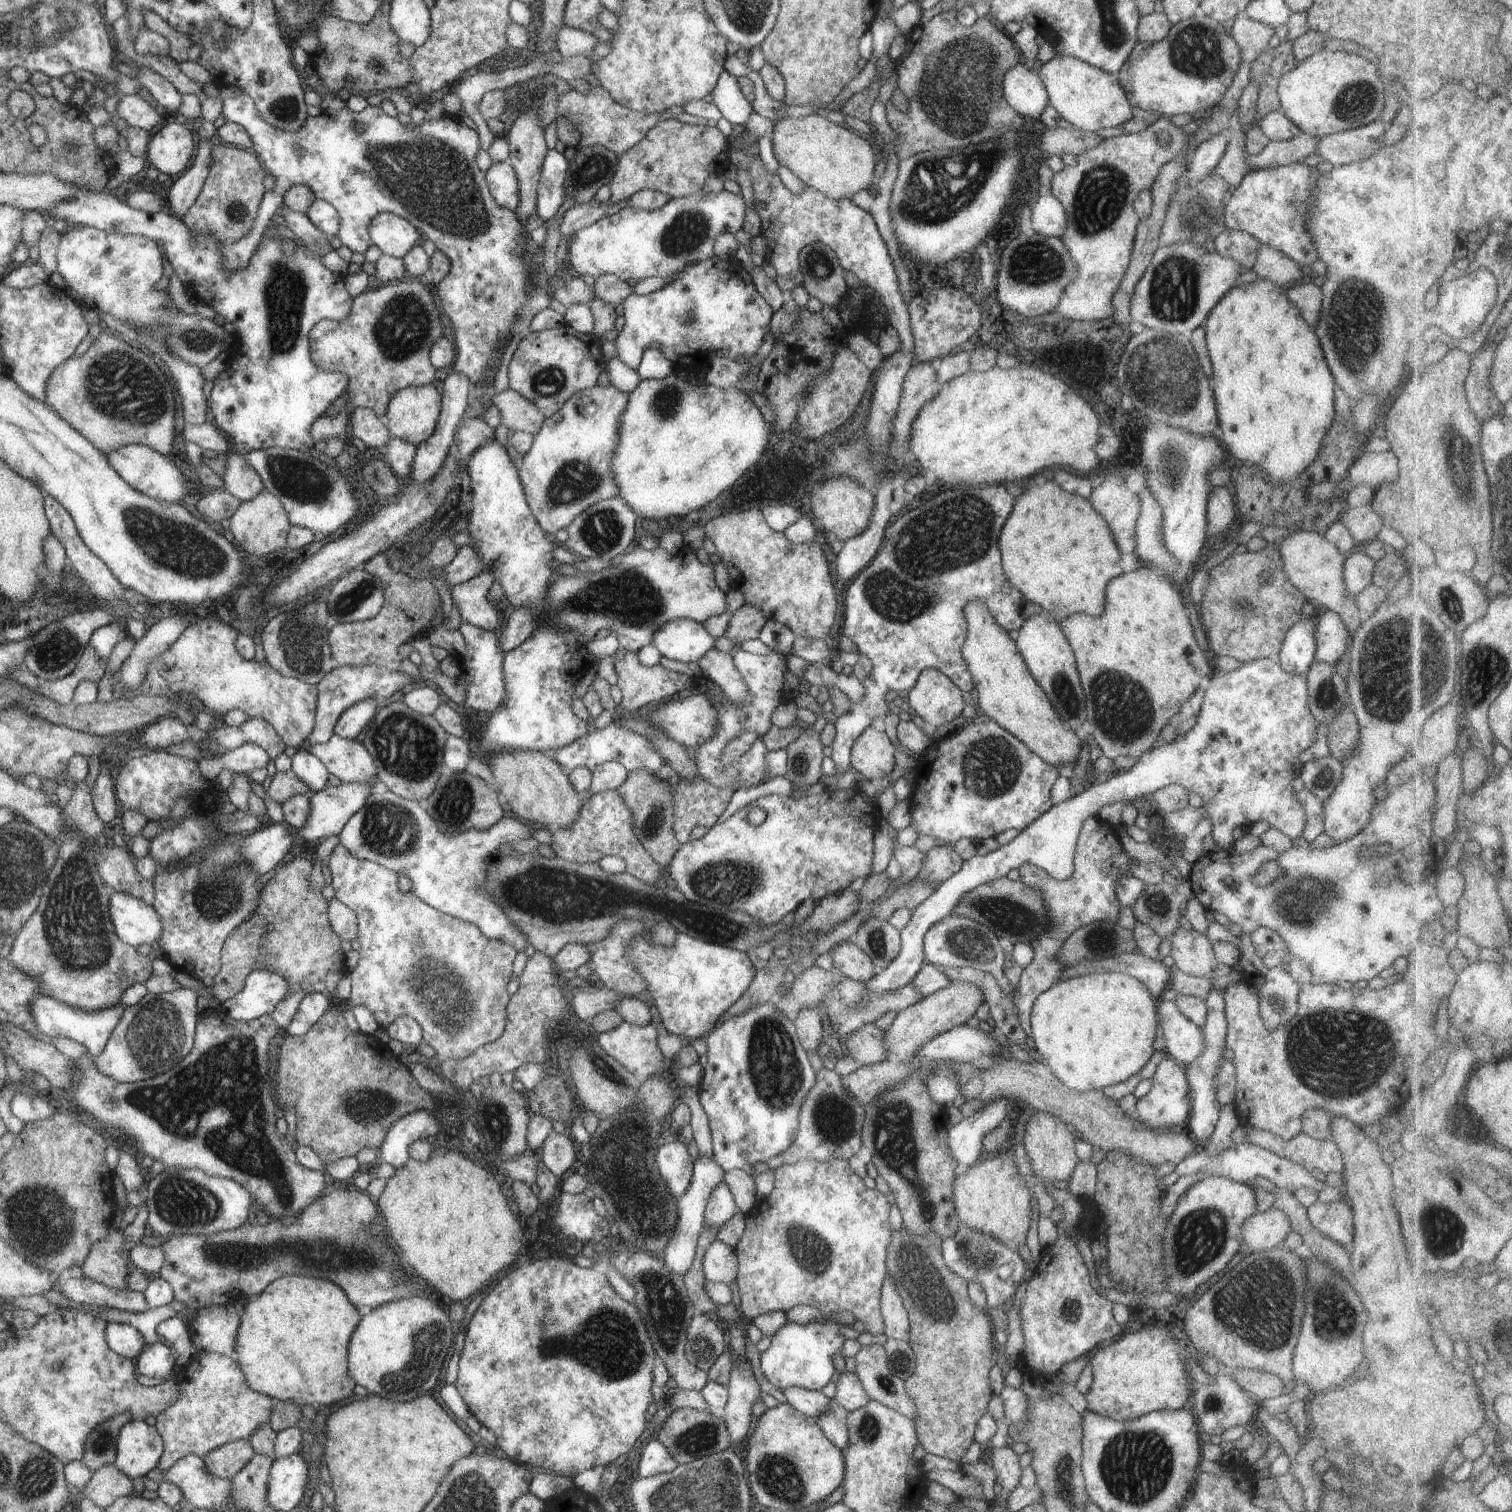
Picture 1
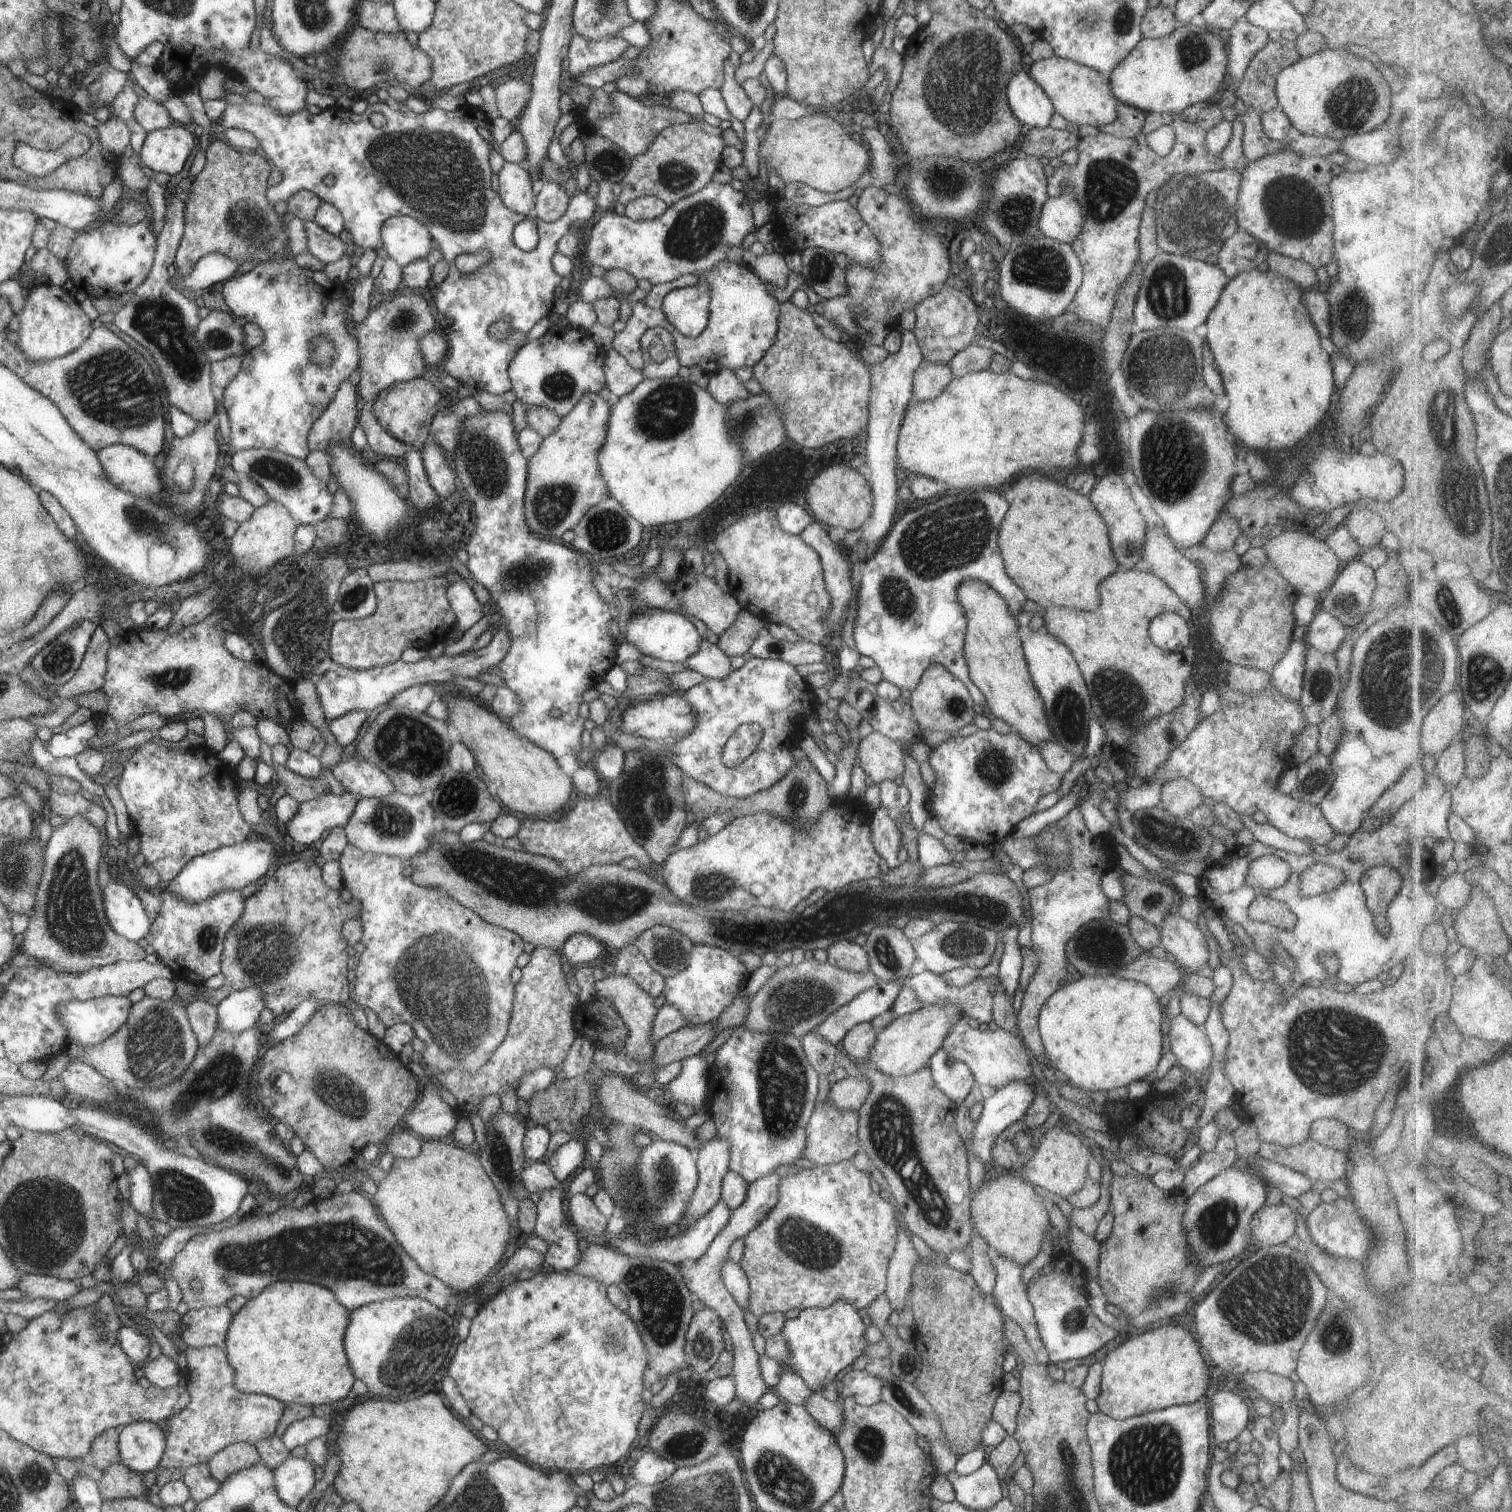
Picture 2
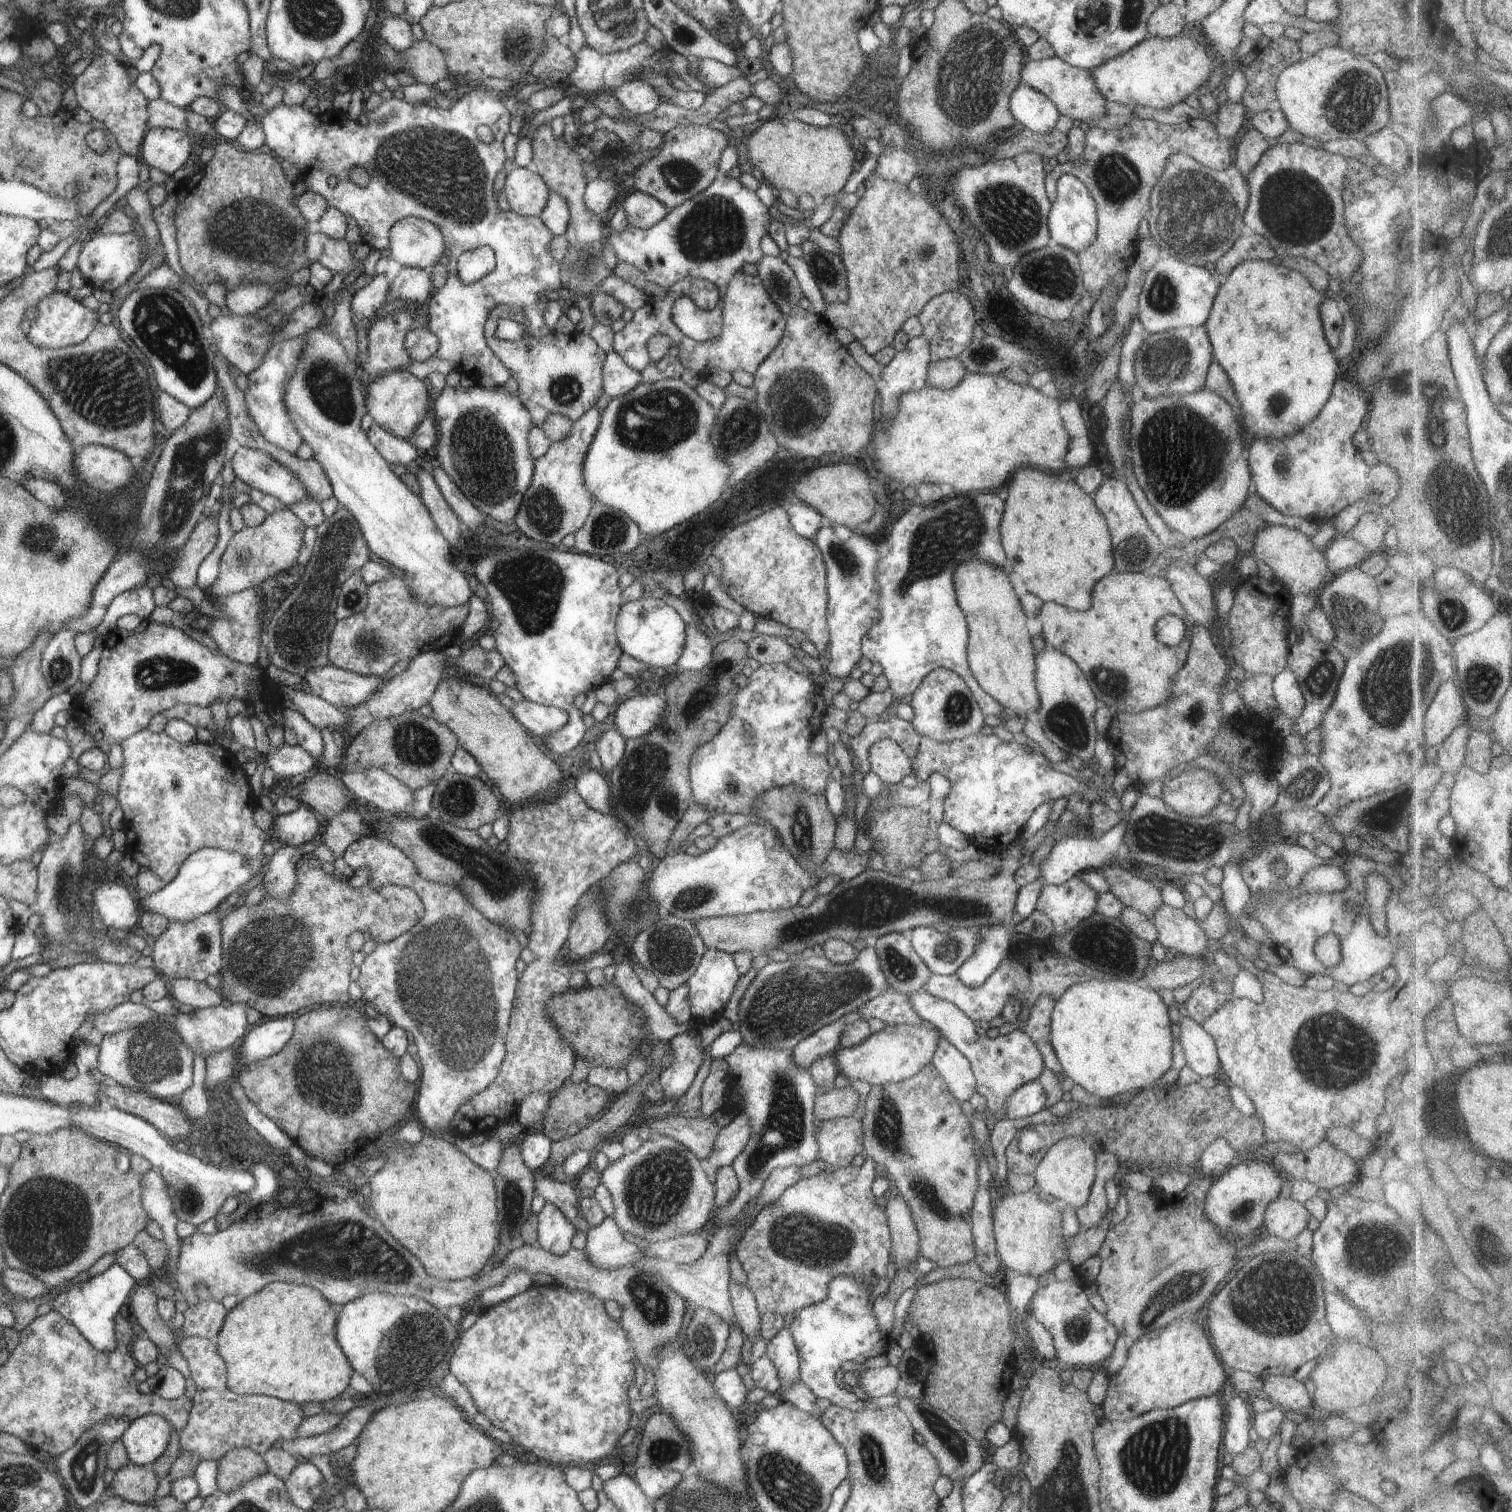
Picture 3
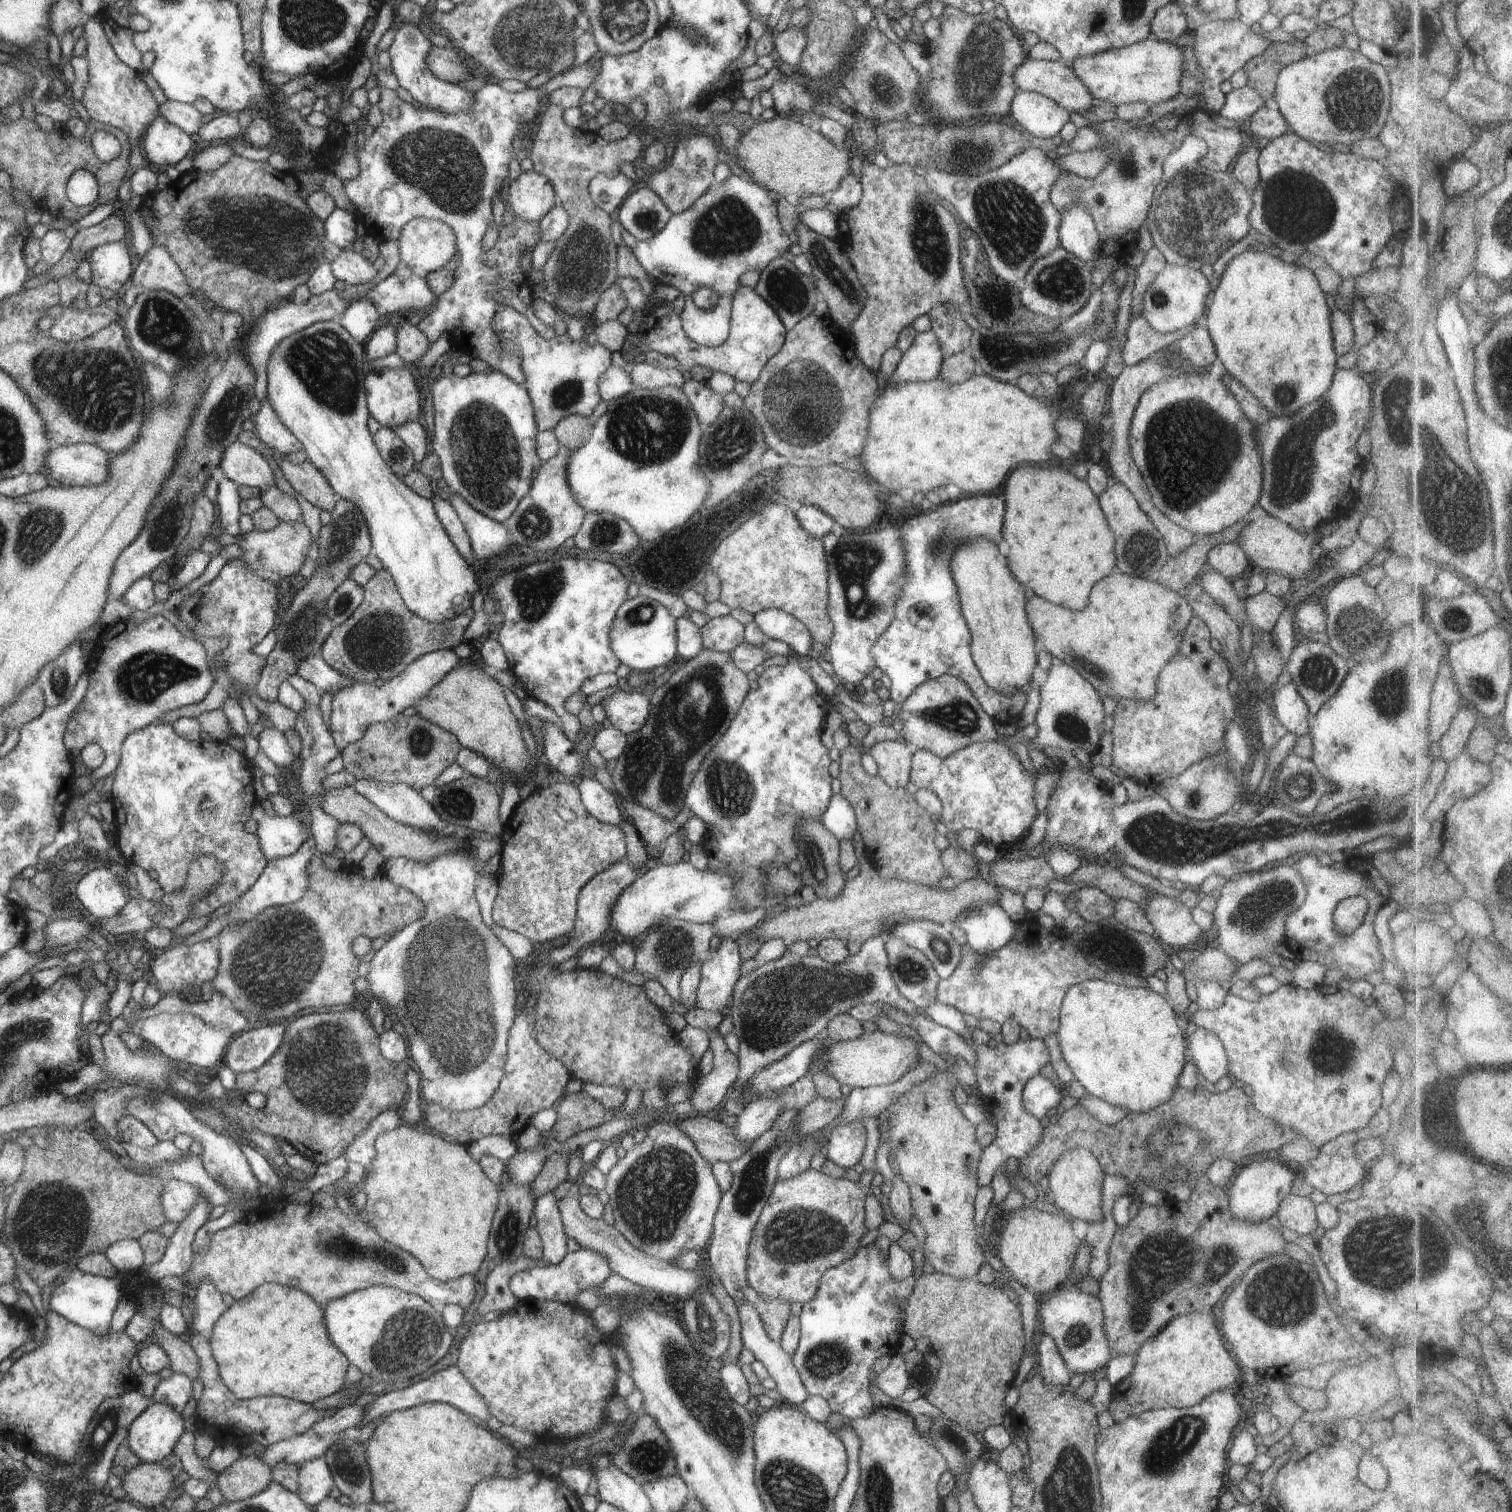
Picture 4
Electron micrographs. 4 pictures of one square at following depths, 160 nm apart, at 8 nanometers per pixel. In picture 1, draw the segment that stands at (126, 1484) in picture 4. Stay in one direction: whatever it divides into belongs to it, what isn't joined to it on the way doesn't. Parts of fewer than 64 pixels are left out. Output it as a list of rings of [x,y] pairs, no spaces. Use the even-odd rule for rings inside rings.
[[[114,1464],[104,1465],[93,1472],[92,1478],[87,1482],[86,1488],[79,1493],[86,1496],[101,1509],[110,1507],[116,1499],[132,1494],[132,1478],[120,1472]]]

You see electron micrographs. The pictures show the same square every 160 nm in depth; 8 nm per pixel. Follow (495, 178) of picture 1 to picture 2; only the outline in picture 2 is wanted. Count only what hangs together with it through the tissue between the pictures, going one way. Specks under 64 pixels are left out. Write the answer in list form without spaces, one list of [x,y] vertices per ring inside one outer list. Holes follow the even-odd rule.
[[[505,162],[498,176],[499,191],[503,203],[516,213],[532,215],[535,200],[538,197],[538,184],[532,180],[531,173],[525,166]]]

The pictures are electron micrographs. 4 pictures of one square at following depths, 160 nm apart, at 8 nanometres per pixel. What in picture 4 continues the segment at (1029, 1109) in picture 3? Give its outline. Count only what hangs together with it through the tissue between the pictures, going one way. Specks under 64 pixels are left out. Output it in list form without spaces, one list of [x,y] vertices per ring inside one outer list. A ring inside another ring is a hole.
[[[1038,1074],[1030,1078],[1022,1092],[1022,1100],[1026,1112],[1040,1121],[1044,1116],[1053,1115],[1057,1106],[1062,1103],[1066,1093],[1064,1088],[1058,1088],[1048,1078]]]

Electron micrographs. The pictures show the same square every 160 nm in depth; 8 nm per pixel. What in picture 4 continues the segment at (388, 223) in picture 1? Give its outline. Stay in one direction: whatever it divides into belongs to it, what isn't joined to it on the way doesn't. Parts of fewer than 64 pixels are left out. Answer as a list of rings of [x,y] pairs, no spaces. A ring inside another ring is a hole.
[[[417,217],[404,224],[397,242],[401,262],[412,270],[432,273],[458,255],[455,230],[433,218]]]

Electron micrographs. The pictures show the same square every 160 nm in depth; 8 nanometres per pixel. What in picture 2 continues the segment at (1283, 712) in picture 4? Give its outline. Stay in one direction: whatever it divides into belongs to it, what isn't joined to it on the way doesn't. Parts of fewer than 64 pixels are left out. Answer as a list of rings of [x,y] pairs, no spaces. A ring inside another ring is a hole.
[[[1294,638],[1284,658],[1270,670],[1271,682],[1279,693],[1297,703],[1303,689],[1307,647],[1308,645],[1304,644],[1300,638]]]

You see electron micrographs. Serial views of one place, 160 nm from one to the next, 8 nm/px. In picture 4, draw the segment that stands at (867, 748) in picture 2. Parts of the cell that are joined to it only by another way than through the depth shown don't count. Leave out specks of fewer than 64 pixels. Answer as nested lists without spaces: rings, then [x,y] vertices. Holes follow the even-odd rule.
[[[883,741],[868,751],[877,764],[877,775],[891,788],[905,788],[910,780],[913,749],[902,741]]]

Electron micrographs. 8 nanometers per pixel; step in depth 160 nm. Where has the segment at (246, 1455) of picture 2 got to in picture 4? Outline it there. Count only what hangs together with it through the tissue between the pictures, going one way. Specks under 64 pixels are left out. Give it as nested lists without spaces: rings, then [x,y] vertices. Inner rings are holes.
[[[240,1456],[218,1475],[218,1488],[227,1502],[239,1502],[264,1492],[274,1480],[274,1469],[262,1458]]]

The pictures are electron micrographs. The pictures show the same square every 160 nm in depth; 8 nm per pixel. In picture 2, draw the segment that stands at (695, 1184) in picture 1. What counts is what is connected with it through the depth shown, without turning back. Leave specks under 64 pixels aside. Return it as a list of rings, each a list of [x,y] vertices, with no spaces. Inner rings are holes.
[[[715,1136],[700,1148],[697,1158],[698,1186],[678,1228],[672,1233],[679,1233],[694,1225],[696,1220],[710,1212],[721,1200],[723,1176],[729,1171],[730,1147],[731,1144],[726,1139]]]

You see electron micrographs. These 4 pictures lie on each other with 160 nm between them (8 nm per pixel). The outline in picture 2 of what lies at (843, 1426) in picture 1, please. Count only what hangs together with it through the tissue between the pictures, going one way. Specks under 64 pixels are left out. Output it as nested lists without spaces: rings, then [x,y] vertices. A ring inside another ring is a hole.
[[[814,1393],[803,1404],[806,1412],[809,1412],[810,1416],[820,1423],[820,1426],[830,1431],[834,1436],[840,1432],[843,1423],[843,1402],[846,1396],[840,1397],[842,1396],[839,1393],[837,1400],[828,1401],[821,1393]]]

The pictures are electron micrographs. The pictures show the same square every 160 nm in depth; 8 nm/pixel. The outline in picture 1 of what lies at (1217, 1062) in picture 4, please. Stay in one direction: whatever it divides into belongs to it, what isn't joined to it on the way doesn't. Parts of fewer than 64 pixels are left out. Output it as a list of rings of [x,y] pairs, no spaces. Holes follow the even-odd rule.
[[[1160,998],[1157,1003],[1159,1024],[1164,1032],[1167,1056],[1172,1057],[1182,1067],[1188,1066],[1204,1050],[1202,1029],[1188,1020],[1176,1006],[1174,1001]]]

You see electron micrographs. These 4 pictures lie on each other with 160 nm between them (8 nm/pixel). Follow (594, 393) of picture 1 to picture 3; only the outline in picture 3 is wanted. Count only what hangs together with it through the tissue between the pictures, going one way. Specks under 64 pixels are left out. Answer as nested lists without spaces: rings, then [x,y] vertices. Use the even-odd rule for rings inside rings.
[[[596,407],[591,408],[582,418],[573,421],[570,436],[563,441],[553,442],[544,456],[535,459],[532,482],[512,520],[528,538],[548,542],[558,548],[564,536],[575,533],[587,522],[596,498],[587,488],[583,464],[599,430],[600,417],[601,412]]]

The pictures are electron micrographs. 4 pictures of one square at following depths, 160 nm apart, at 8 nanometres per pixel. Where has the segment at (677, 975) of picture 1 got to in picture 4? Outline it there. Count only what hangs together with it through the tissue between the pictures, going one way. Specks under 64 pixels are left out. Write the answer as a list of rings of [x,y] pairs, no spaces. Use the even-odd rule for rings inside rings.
[[[725,937],[720,948],[710,950],[706,960],[700,963],[701,978],[695,1007],[722,1013],[732,1003],[734,986],[740,980],[741,963],[735,937]]]

